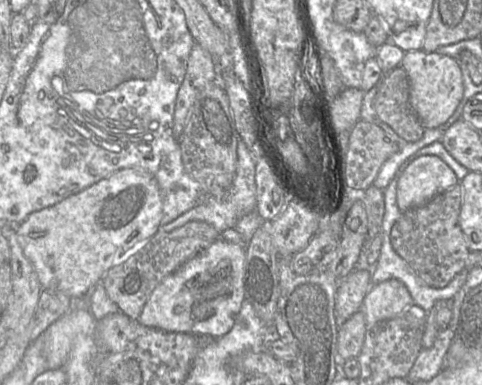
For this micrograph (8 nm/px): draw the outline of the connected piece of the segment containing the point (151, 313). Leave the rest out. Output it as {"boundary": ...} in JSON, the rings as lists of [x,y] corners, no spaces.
{"boundary":[[[219,237],[155,287],[137,321],[166,332],[222,337],[233,327],[245,299],[244,275],[245,246]]]}

